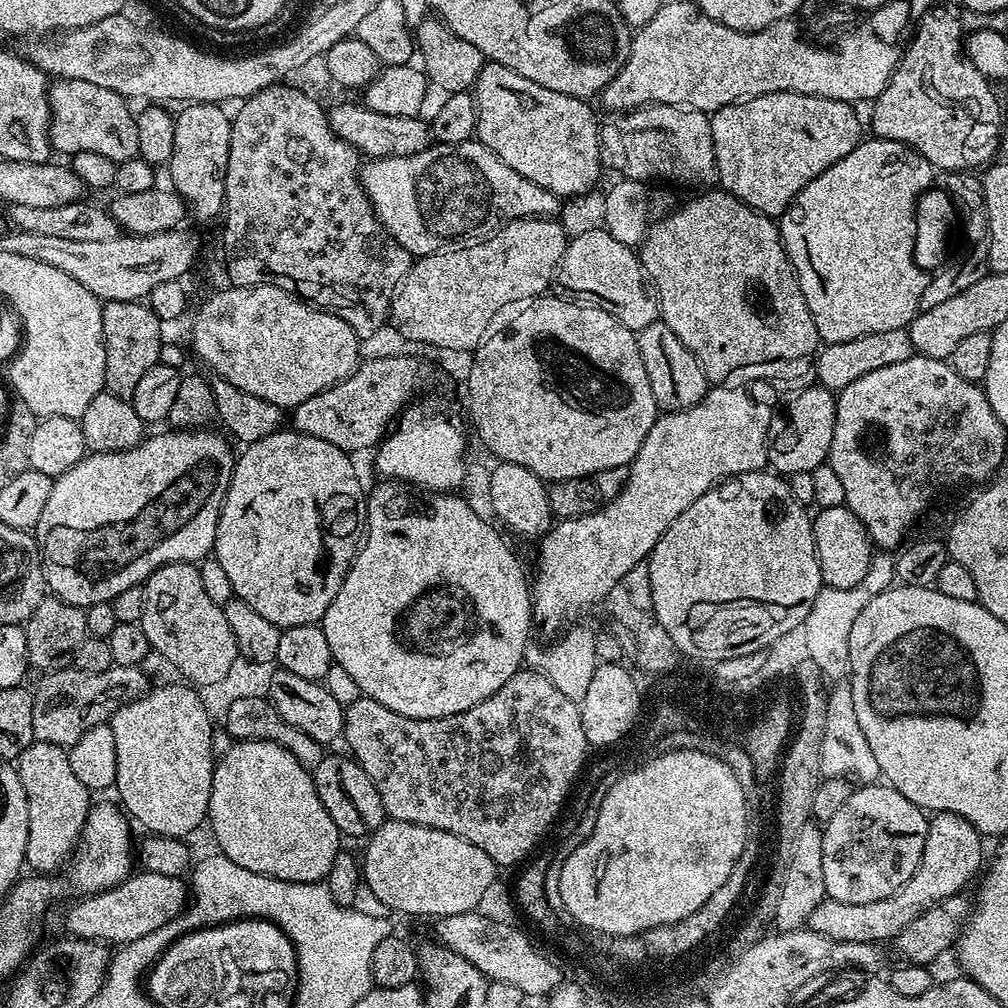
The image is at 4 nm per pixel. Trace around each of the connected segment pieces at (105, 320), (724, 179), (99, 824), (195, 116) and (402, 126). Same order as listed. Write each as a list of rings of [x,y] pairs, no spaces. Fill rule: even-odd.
[[[110,300],[102,307],[102,338],[106,346],[104,387],[118,398],[131,401],[142,374],[160,363],[162,321],[147,303],[138,300]]]
[[[771,92],[711,113],[719,187],[763,216],[783,216],[806,182],[859,146],[860,120],[852,108],[847,100]]]
[[[93,803],[88,809],[84,832],[80,835],[79,845],[66,868],[68,880],[76,894],[105,892],[107,888],[117,888],[134,871],[134,840],[132,844],[132,832],[128,829],[130,820],[113,804]]]
[[[185,103],[175,113],[174,150],[168,159],[166,171],[172,175],[171,187],[180,195],[190,216],[196,220],[212,220],[224,211],[224,179],[226,162],[230,158],[230,130],[232,121],[229,113],[224,113],[219,103]]]
[[[363,103],[336,104],[327,109],[328,125],[337,136],[341,136],[351,148],[356,149],[361,157],[381,160],[382,158],[406,158],[418,154],[433,143],[432,129],[427,119],[420,116],[391,116],[378,114]]]

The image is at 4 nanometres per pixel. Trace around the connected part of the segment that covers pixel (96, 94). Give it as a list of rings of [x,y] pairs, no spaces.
[[[57,79],[48,90],[48,137],[53,149],[57,153],[81,152],[90,150],[93,154],[102,154],[110,158],[116,164],[127,160],[137,159],[138,150],[138,126],[136,117],[129,101],[120,96],[114,90],[106,90],[106,86],[94,86],[94,82],[82,82],[81,80]]]

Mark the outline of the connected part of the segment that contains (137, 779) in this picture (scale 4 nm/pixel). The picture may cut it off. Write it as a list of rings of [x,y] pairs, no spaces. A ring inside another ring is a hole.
[[[179,683],[153,687],[112,715],[118,762],[114,792],[120,795],[123,811],[135,823],[137,820],[145,833],[188,838],[200,823],[205,823],[210,806],[214,767],[210,734],[214,721],[200,701],[201,693],[187,683]]]

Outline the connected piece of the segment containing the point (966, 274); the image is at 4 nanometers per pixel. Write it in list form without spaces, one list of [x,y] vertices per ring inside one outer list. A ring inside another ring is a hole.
[[[944,170],[935,177],[934,184],[952,199],[959,219],[964,219],[964,232],[968,235],[968,240],[973,244],[973,248],[969,250],[968,257],[957,268],[941,267],[929,279],[926,290],[922,293],[922,302],[920,303],[922,312],[931,310],[934,306],[938,306],[950,298],[955,298],[957,294],[962,294],[962,290],[974,286],[974,282],[981,280],[989,271],[988,216],[984,213],[984,186],[981,177],[968,170]]]

